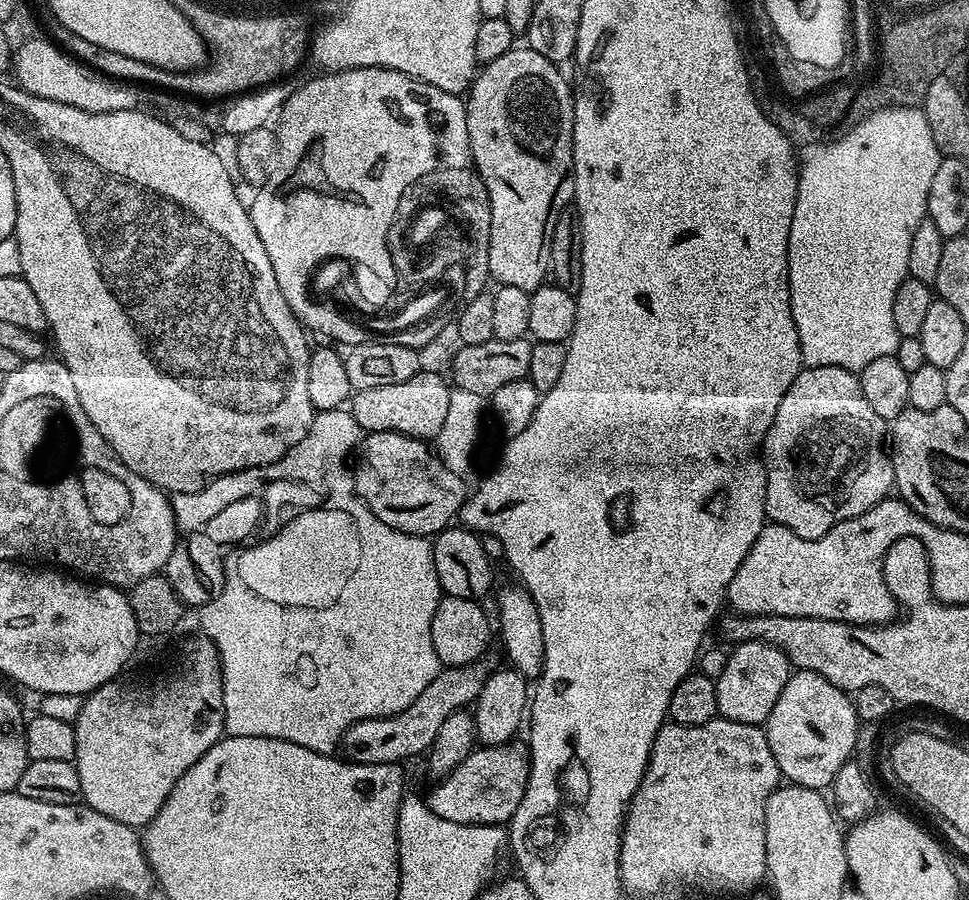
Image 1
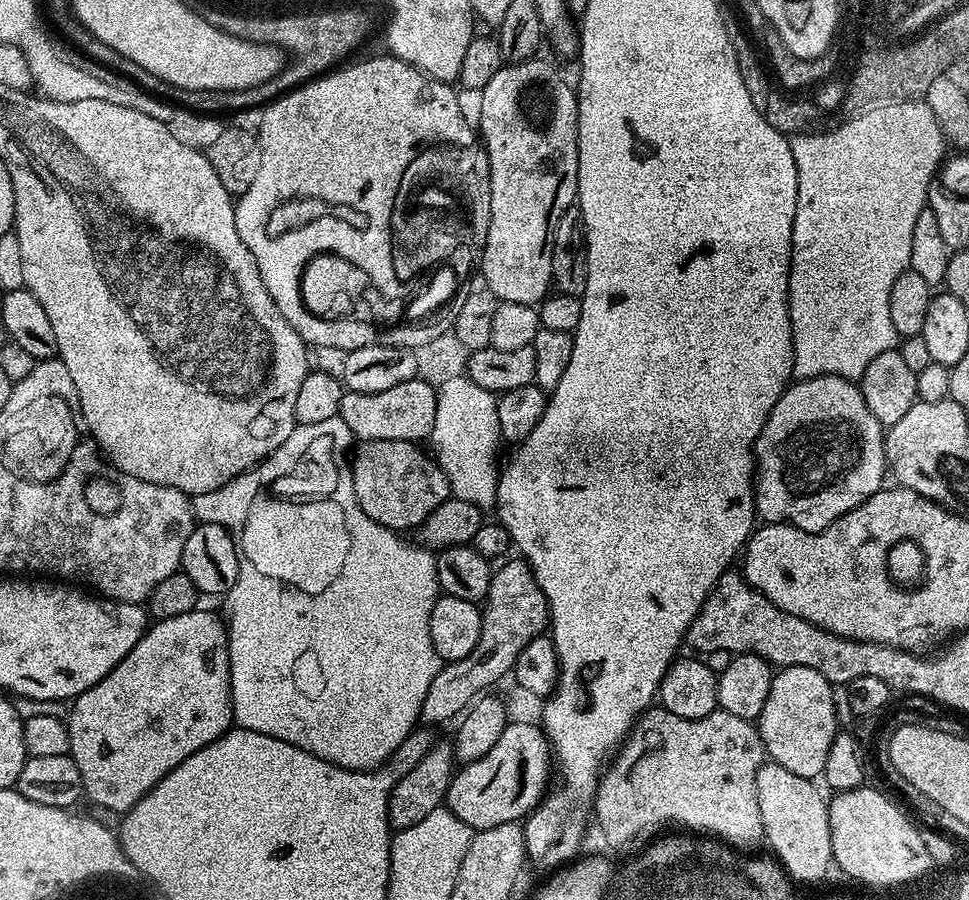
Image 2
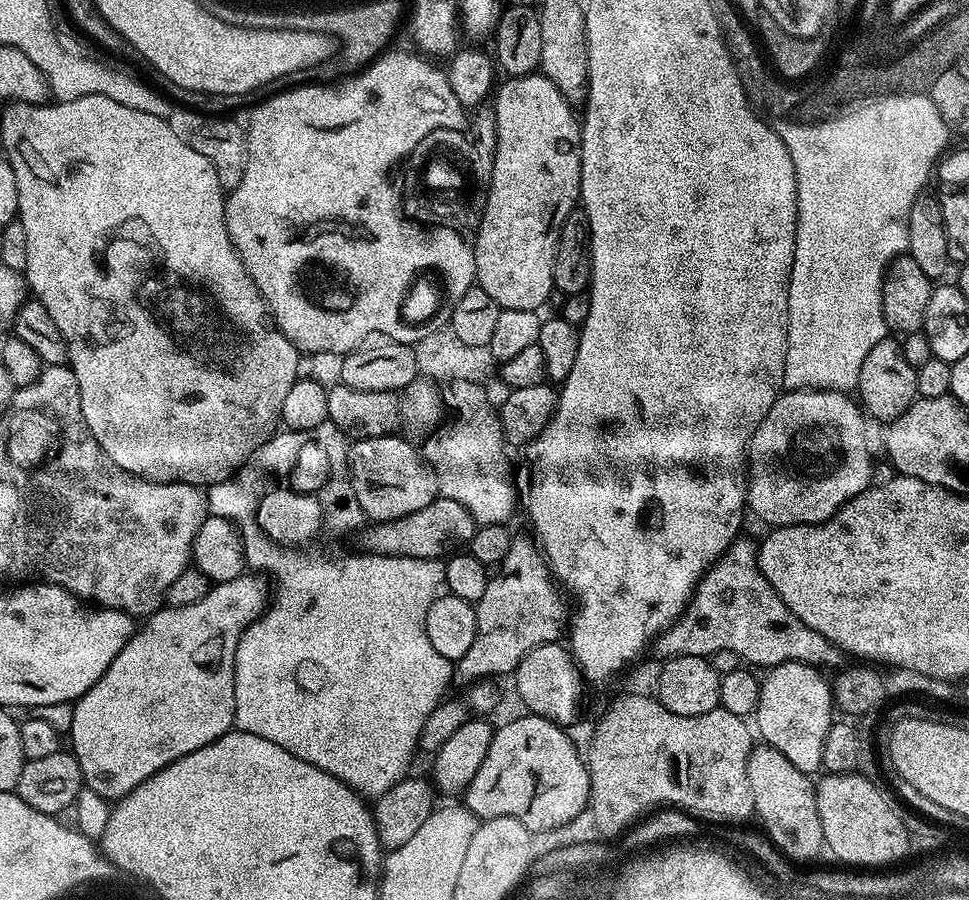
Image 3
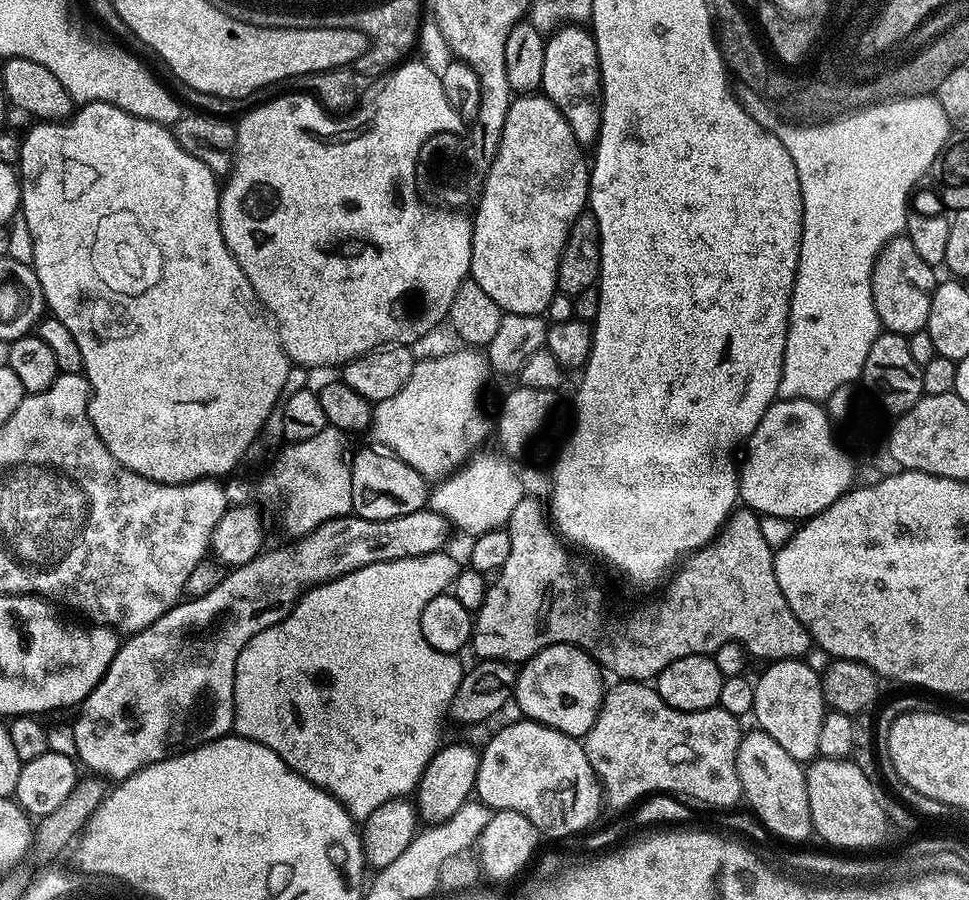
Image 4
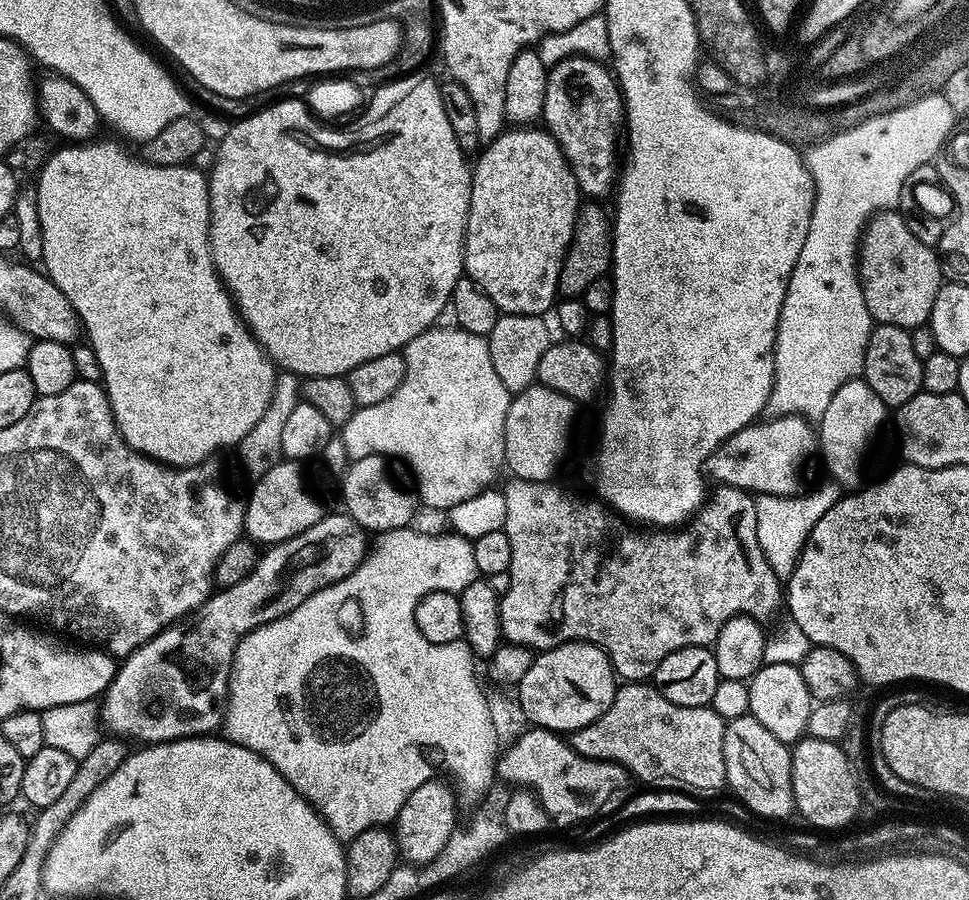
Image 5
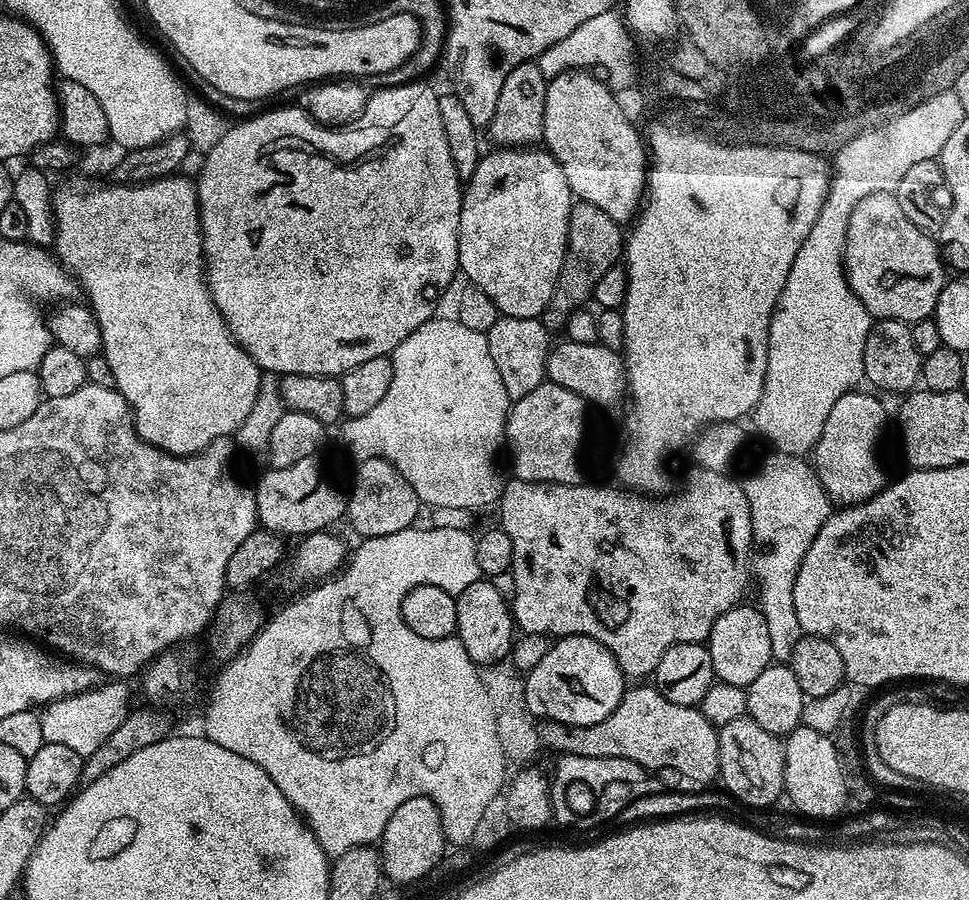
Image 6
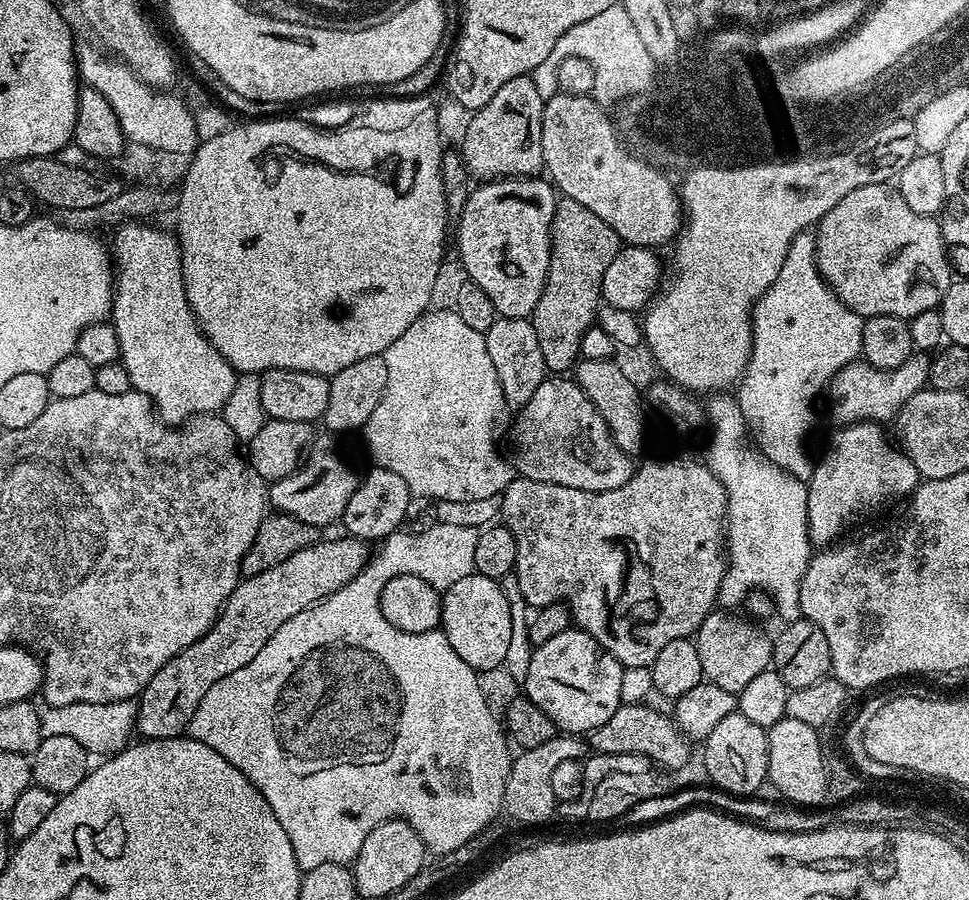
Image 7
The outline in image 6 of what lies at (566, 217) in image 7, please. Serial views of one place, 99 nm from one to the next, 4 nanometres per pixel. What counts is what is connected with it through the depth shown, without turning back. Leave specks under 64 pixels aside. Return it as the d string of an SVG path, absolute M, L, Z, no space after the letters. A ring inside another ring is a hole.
M583 202L573 203L568 219L568 252L564 255L564 265L556 283L556 292L552 296L551 305L546 313L549 321L567 318L572 312L583 309L587 300L591 301L598 278L606 274L606 270L617 267L622 256L626 239L620 232L621 225L606 210L598 210L598 206L590 206Z

